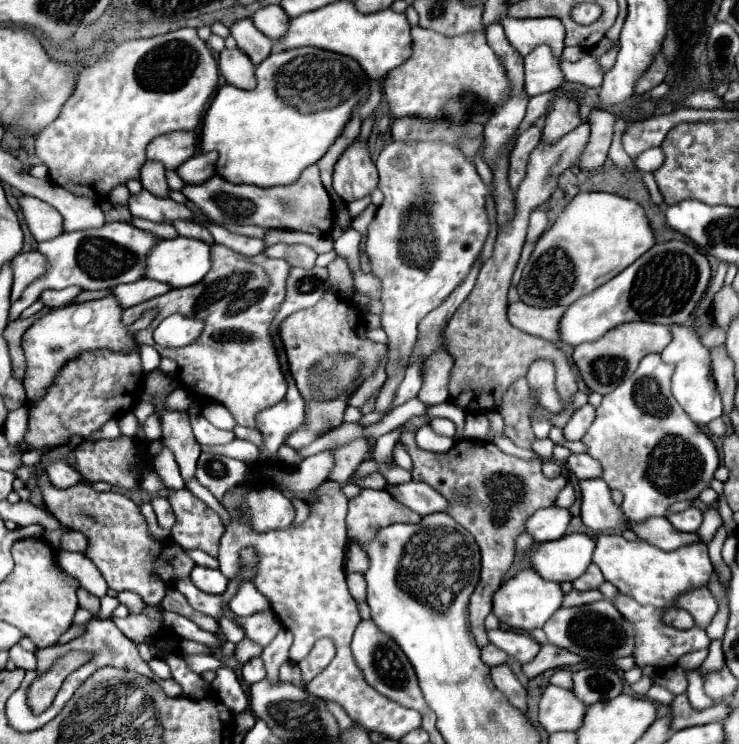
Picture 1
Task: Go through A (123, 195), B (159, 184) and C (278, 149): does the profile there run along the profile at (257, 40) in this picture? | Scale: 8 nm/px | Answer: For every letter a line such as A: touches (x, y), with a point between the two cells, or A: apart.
A: apart
B: apart
C: touches (264, 59)

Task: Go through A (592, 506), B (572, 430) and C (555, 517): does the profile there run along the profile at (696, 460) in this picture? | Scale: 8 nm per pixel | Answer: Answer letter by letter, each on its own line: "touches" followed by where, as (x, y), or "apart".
A: touches (627, 516)
B: touches (590, 425)
C: apart

